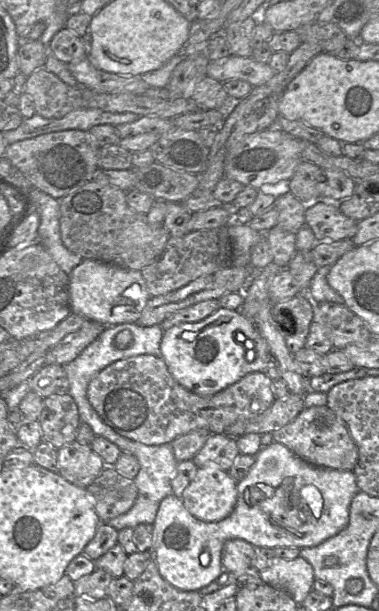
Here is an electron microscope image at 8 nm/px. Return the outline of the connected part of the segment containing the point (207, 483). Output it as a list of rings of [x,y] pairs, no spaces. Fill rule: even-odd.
[[[218,466],[199,467],[182,495],[185,508],[204,522],[218,522],[234,510],[237,498],[236,482]]]

